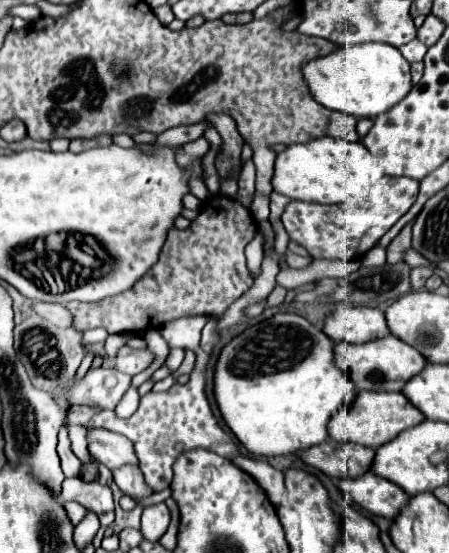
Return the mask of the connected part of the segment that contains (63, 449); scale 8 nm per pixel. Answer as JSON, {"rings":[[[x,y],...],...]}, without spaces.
{"rings":[[[62,428],[60,434],[58,434],[58,456],[62,460],[62,470],[64,470],[66,478],[78,476],[78,466],[82,466],[82,462],[76,458],[76,454],[70,448],[70,440],[68,440],[68,434],[66,434],[66,428]]]}

